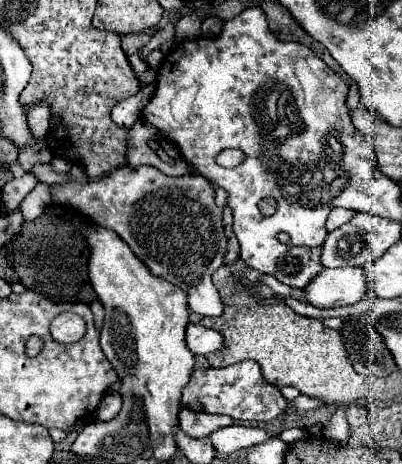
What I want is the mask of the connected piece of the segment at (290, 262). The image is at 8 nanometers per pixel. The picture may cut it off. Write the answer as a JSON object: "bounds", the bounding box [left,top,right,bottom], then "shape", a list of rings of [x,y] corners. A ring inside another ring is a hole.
{"bounds":[274,247,324,289],"shape":[[[292,247],[278,259],[274,277],[280,283],[304,289],[316,275],[324,271],[320,255],[322,255],[320,247]]]}

